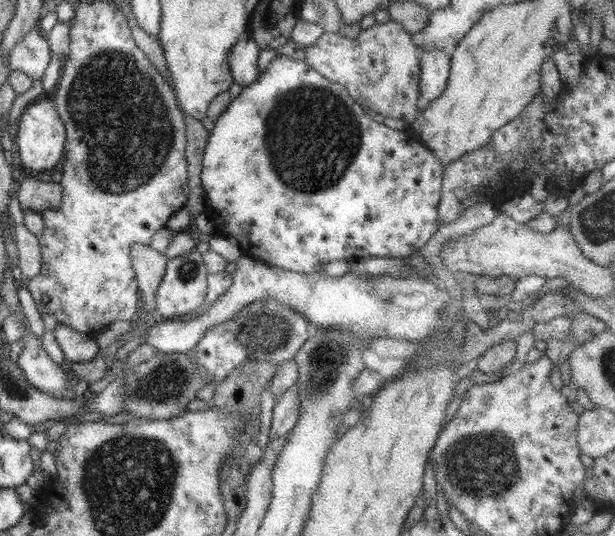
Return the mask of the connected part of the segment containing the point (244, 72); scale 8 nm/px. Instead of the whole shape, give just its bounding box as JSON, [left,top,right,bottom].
[228,30,260,87]

